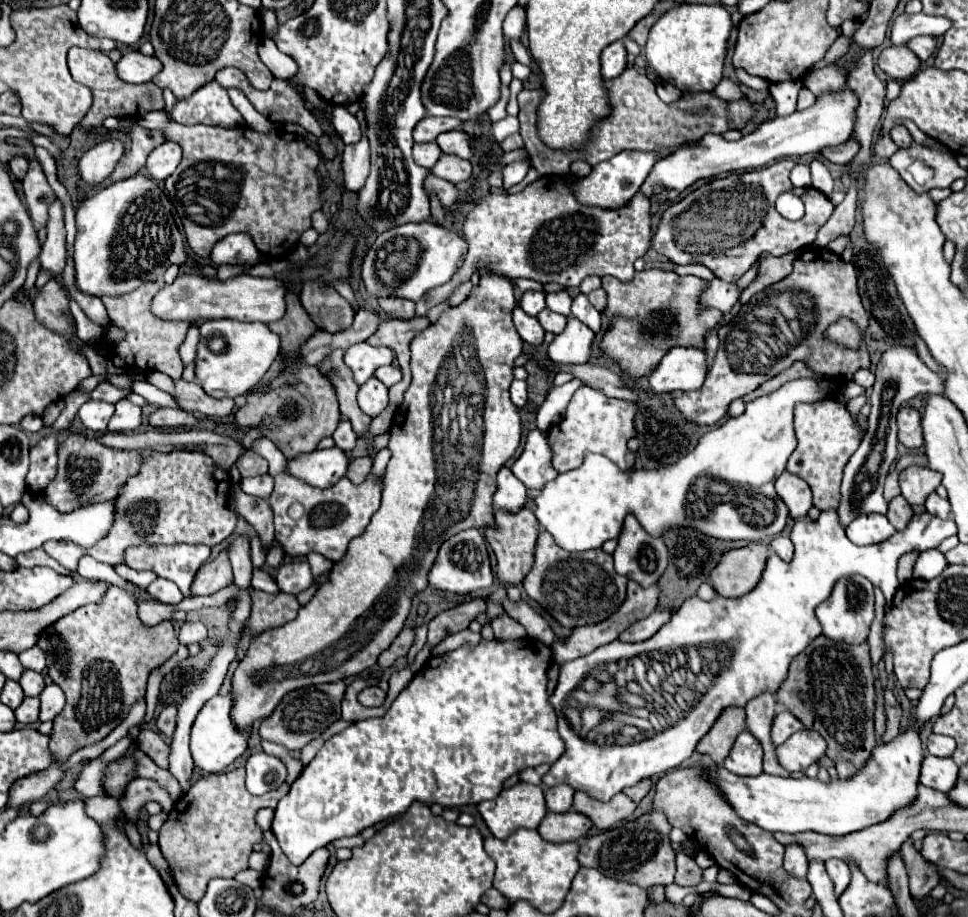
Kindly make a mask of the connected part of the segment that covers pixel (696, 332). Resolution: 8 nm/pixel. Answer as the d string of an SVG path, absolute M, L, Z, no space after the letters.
M648 269L634 275L632 281L622 283L614 277L602 277L602 289L608 295L604 315L610 317L610 329L602 339L602 351L632 377L648 375L672 347L704 345L704 333L722 321L716 309L702 311L698 297L706 289L706 281L698 277L680 277L674 271Z

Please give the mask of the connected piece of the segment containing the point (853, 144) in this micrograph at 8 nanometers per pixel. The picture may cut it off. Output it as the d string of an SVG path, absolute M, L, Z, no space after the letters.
M846 141L842 145L836 145L836 147L830 147L830 149L822 149L822 157L832 161L832 163L840 163L840 165L846 165L852 161L852 157L860 151L860 143L858 141Z

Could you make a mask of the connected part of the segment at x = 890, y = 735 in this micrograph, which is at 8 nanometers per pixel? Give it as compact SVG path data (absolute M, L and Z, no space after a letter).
M892 691L884 693L884 713L886 713L886 731L882 733L882 741L888 743L900 733L900 719L902 719L902 707L898 705Z

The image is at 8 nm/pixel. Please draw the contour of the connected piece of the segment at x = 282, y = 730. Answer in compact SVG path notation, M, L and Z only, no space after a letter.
M344 681L312 685L312 687L302 687L302 689L290 691L278 703L274 713L262 721L260 737L266 741L272 741L272 743L280 743L290 751L302 749L312 739L318 739L334 721L340 719L340 703L342 703L344 691L346 691Z

